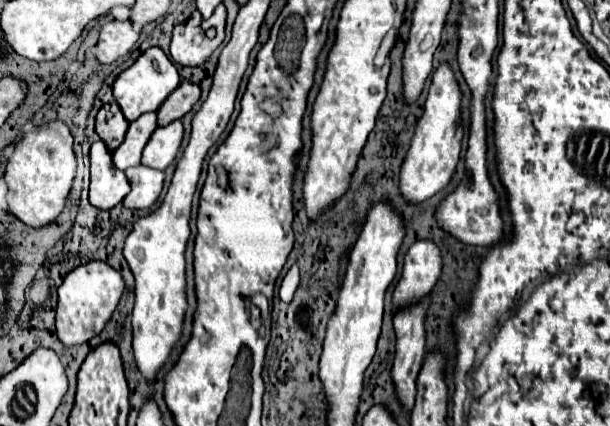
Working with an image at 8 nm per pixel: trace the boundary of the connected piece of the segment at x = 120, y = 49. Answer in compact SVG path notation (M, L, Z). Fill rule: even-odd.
M110 20L100 30L100 40L96 44L96 58L102 64L112 64L114 60L126 56L138 42L140 32L130 20Z

